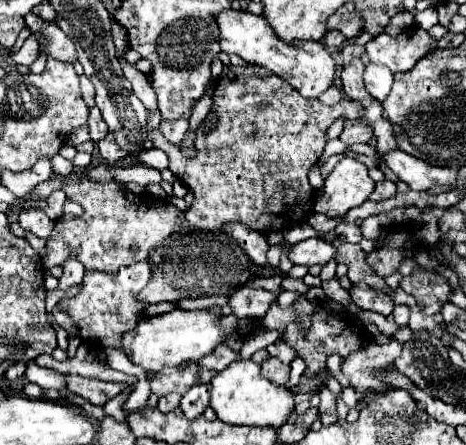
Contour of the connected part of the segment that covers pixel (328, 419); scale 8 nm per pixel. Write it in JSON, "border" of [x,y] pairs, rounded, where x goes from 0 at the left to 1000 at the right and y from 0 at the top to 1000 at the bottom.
{"border":[[[691,867],[687,881],[682,881],[682,890],[687,890],[687,917],[682,917],[682,926],[687,926],[691,953],[695,953],[695,957],[704,957],[704,953],[721,953],[721,948],[725,948],[725,935],[721,935],[717,885],[712,885],[700,867]]]}

